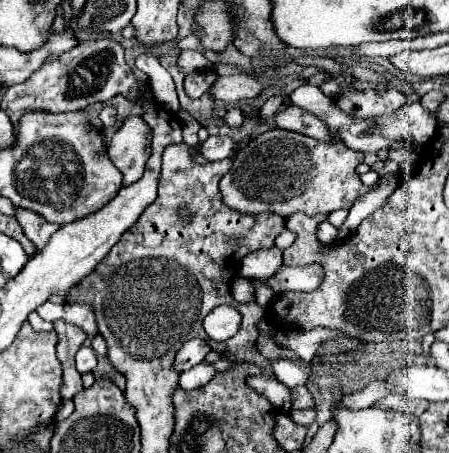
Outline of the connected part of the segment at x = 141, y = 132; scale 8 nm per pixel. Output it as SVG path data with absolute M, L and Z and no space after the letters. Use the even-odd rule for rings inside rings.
M130 116L108 144L108 156L122 172L122 186L130 186L142 178L144 164L150 158L150 128L142 118Z

